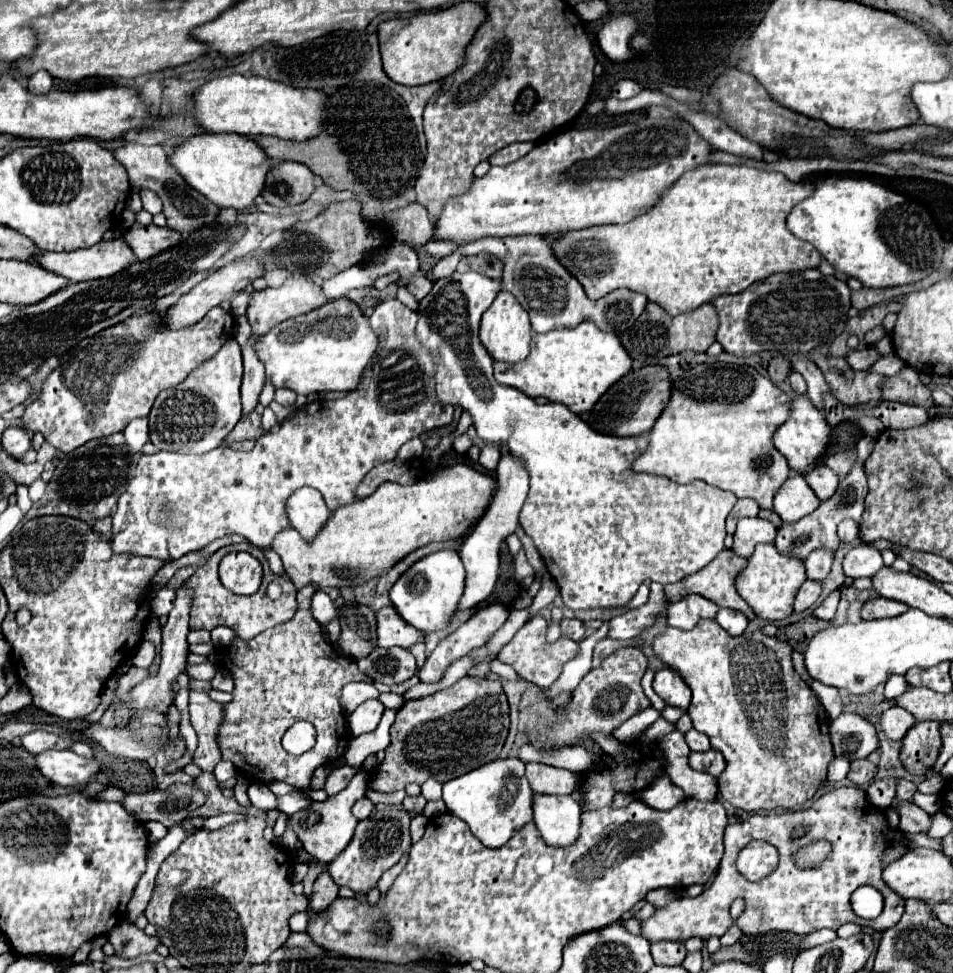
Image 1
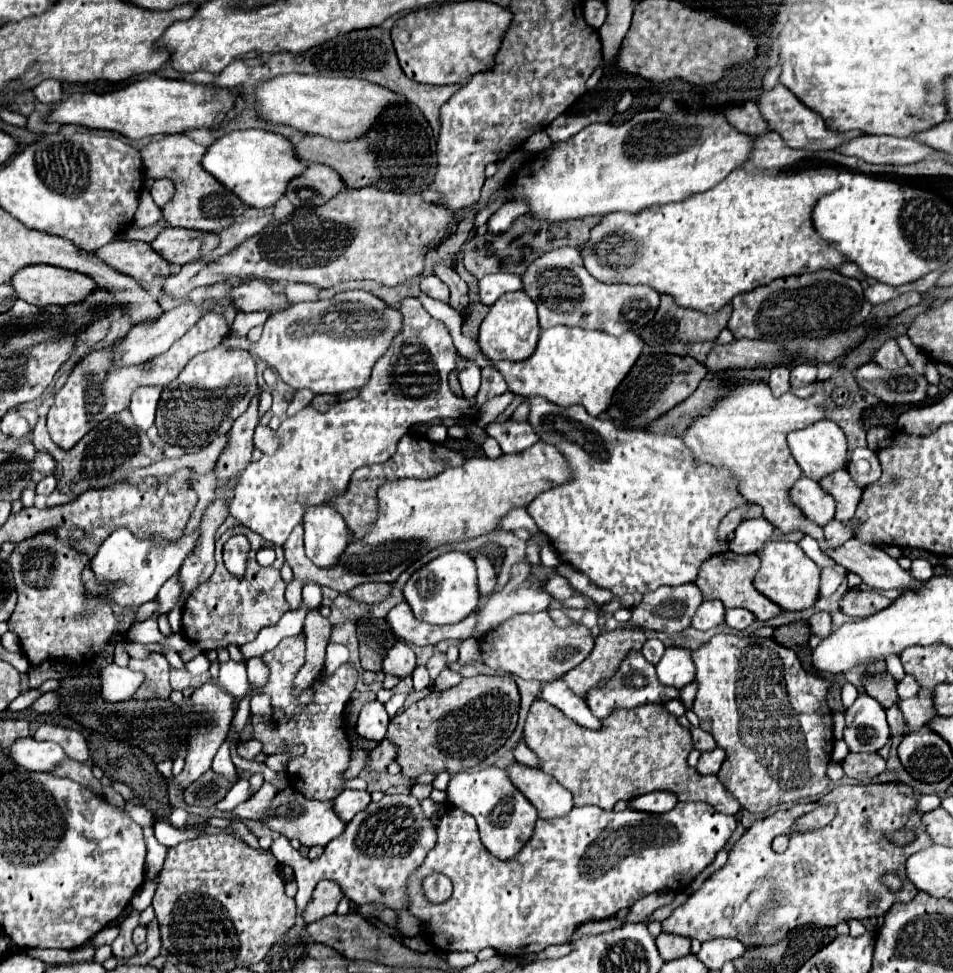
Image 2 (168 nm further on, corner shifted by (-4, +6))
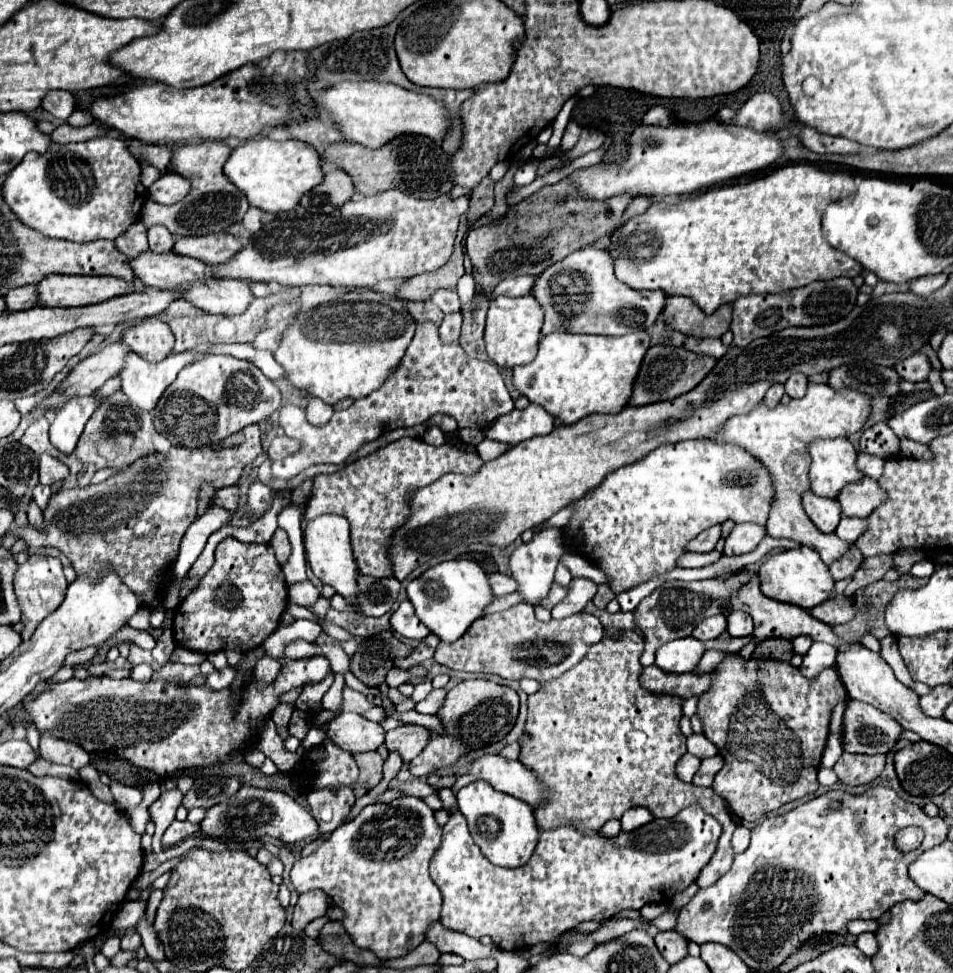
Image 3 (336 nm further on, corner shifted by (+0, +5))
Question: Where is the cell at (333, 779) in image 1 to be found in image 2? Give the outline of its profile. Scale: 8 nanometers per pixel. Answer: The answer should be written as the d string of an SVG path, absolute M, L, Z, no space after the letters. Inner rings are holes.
M385 738L383 742L379 742L379 746L375 750L369 752L369 762L365 766L365 770L373 770L373 772L381 772L383 768L387 768L395 756L397 756L397 748Z

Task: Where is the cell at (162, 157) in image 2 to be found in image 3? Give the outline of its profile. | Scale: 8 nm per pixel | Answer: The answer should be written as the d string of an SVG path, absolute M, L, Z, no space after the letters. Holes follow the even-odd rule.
M203 141L203 143L185 143L173 149L169 169L177 175L185 177L191 183L187 197L175 205L161 205L148 199L140 212L140 220L151 225L165 225L175 237L183 235L209 235L215 231L223 231L235 223L239 223L249 209L245 195L223 175L223 161L227 161L231 147L219 141Z

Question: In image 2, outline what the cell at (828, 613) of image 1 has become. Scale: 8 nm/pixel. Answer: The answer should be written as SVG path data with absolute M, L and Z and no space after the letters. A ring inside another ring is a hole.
M817 612L809 618L809 628L811 628L811 634L819 636L819 638L825 638L827 634L831 634L831 616L827 612Z

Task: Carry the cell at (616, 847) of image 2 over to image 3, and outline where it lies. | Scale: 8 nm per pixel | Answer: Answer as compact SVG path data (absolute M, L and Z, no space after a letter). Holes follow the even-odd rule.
M689 805L671 819L653 819L635 831L621 831L615 837L603 837L599 831L587 835L575 825L565 823L539 831L539 843L529 863L517 869L503 869L491 865L491 861L475 845L465 817L459 811L453 811L443 827L443 841L429 865L431 879L443 893L443 911L439 921L445 929L465 933L473 939L489 935L503 951L517 951L521 945L531 947L543 941L555 943L563 933L583 921L607 921L623 909L641 909L647 903L667 903L669 893L673 897L697 879L699 871L717 851L719 835L721 825L699 805Z

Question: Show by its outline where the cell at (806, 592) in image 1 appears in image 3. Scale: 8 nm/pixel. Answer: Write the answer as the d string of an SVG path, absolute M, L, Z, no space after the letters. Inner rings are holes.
M855 551L855 555L851 557L843 557L843 561L835 561L831 567L829 567L829 573L835 581L841 581L845 577L851 577L855 575L855 571L859 569L859 561L863 559L863 555L859 551Z

